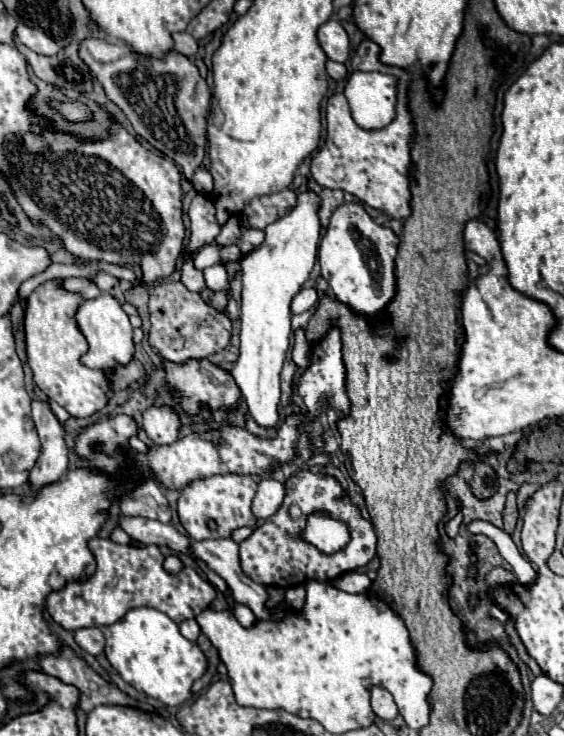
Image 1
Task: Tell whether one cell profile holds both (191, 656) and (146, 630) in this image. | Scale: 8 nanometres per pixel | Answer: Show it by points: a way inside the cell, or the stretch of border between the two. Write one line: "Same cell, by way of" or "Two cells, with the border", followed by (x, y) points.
Same cell, by way of (183, 649), (168, 634)

